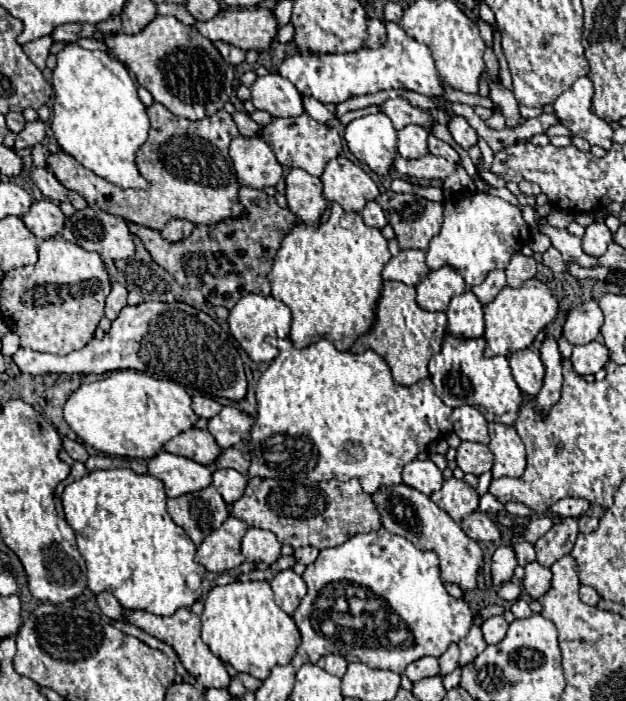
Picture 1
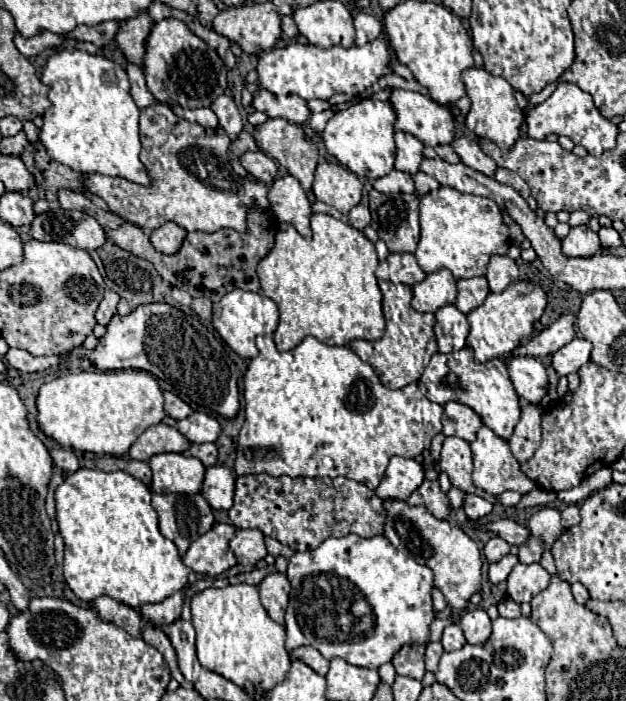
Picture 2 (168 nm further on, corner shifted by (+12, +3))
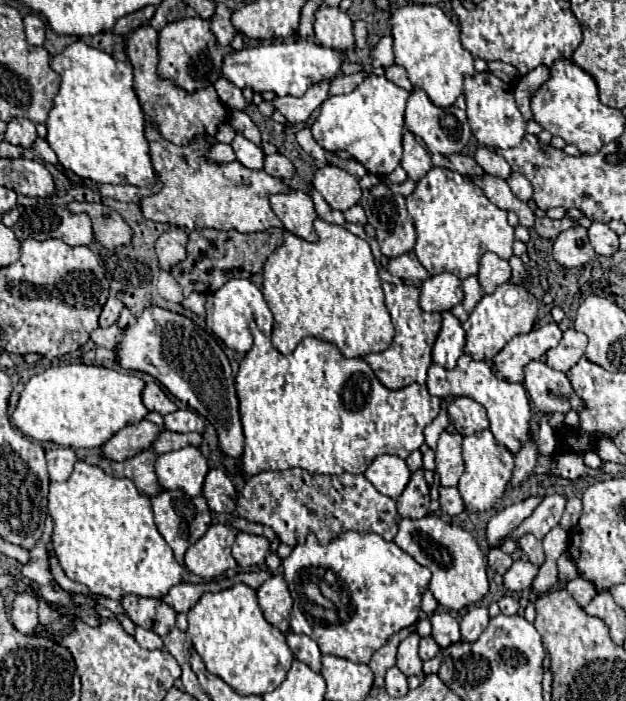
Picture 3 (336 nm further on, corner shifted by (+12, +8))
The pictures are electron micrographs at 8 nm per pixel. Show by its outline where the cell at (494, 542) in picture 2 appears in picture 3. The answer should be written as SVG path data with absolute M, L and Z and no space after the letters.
M528 498L524 502L518 502L518 504L512 504L508 508L504 508L502 512L498 512L496 516L492 516L492 520L488 522L488 530L486 530L486 538L488 538L488 544L490 548L498 548L504 538L514 532L522 520L526 520L534 508L540 504L542 498Z

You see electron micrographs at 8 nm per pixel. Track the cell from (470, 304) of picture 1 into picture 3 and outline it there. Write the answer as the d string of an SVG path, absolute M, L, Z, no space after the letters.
M442 312L442 330L434 342L432 360L444 368L454 368L456 360L464 354L466 334L462 322L452 312Z

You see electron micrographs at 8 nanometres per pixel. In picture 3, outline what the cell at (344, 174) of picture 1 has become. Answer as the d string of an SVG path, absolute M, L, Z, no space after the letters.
M332 164L318 168L312 184L324 196L324 200L334 210L340 210L340 212L346 212L362 196L358 180L352 174L348 174L344 168L338 168Z

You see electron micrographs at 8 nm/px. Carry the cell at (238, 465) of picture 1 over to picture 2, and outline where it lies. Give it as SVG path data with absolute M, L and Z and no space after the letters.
M190 443L188 447L190 455L192 457L198 457L206 467L212 467L216 463L216 457L218 457L218 449L214 443Z

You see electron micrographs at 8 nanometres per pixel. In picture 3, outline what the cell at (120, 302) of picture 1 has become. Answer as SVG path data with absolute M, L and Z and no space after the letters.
M108 298L106 304L104 304L104 308L102 308L102 314L100 314L100 326L102 328L112 326L118 320L122 308L124 308L124 304L122 304L120 298Z

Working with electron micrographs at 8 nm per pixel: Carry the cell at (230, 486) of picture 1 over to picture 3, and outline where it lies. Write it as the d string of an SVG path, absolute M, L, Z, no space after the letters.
M212 468L204 480L204 498L214 512L234 512L238 492L222 468Z

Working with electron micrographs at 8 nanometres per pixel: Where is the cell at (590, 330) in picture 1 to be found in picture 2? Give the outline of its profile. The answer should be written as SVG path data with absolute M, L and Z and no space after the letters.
M564 315L554 325L550 325L548 329L544 329L542 333L538 333L534 339L530 339L526 345L516 347L506 357L506 363L508 363L510 357L534 357L534 359L542 359L542 357L558 351L560 347L564 347L572 339L574 339L574 315Z

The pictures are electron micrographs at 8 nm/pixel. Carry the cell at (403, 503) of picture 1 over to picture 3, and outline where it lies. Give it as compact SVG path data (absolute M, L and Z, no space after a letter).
M428 514L424 518L400 518L398 520L398 534L394 542L408 552L418 564L426 566L432 572L430 592L438 600L438 604L450 610L462 610L474 602L478 602L488 592L488 576L484 554L476 542L476 538L460 528L444 522L442 518Z

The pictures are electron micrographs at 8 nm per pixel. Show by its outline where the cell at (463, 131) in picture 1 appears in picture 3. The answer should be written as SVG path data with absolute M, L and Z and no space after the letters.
M476 146L474 148L474 160L482 166L482 170L486 174L508 178L510 172L512 172L512 168L508 166L508 162L502 156L498 156L494 150L486 148L486 146Z

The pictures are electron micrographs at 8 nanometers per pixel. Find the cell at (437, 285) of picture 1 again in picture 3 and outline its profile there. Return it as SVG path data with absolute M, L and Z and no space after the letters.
M442 272L442 274L430 276L420 286L420 308L424 312L450 310L464 296L460 286L462 286L460 280L454 274L450 274L450 272Z

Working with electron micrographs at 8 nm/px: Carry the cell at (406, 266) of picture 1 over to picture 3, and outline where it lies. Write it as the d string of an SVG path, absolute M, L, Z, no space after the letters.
M408 252L408 254L402 254L398 258L392 258L386 266L386 270L392 274L392 276L398 276L402 280L412 280L412 282L422 282L426 280L430 274L424 270L424 266L418 262L416 254L414 252Z

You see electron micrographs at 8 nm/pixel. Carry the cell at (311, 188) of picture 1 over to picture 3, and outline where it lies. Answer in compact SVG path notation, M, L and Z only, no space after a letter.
M290 188L288 192L280 192L280 194L272 194L270 196L270 206L274 210L274 214L284 222L284 228L308 242L316 242L318 236L314 234L314 204L312 198L302 192L302 190L294 190Z

